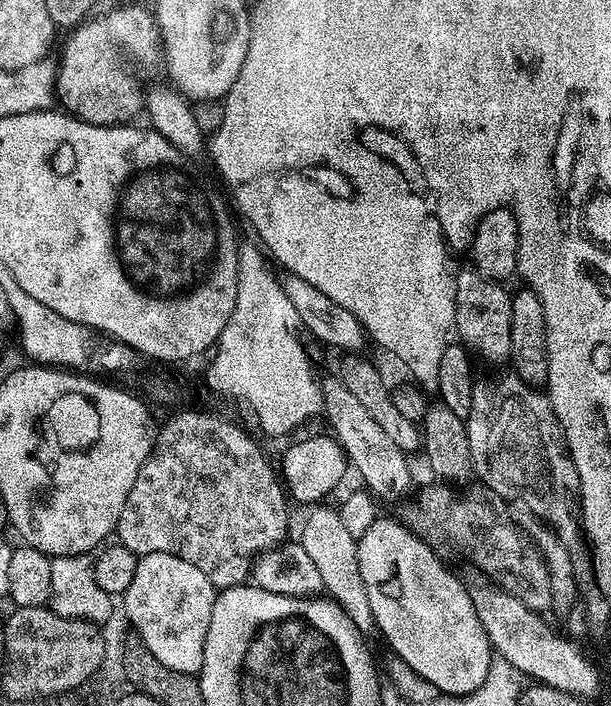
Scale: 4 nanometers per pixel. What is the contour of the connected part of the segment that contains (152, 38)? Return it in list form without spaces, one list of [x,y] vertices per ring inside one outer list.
[[[128,4],[125,8],[116,8],[105,16],[93,15],[83,24],[67,33],[68,41],[60,52],[58,71],[56,73],[56,99],[59,107],[68,115],[88,124],[103,124],[116,126],[121,122],[132,122],[146,104],[146,96],[136,85],[132,77],[131,63],[156,64],[162,60],[162,41],[160,25],[156,22],[153,9],[143,8],[140,4]]]

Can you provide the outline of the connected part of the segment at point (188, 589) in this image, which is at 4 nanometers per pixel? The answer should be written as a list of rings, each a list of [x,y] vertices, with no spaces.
[[[146,554],[137,559],[134,579],[122,595],[122,601],[133,630],[140,635],[137,636],[139,643],[144,644],[162,666],[196,676],[202,666],[217,595],[218,589],[198,566],[190,566],[190,562],[182,562],[182,558],[174,554]]]

